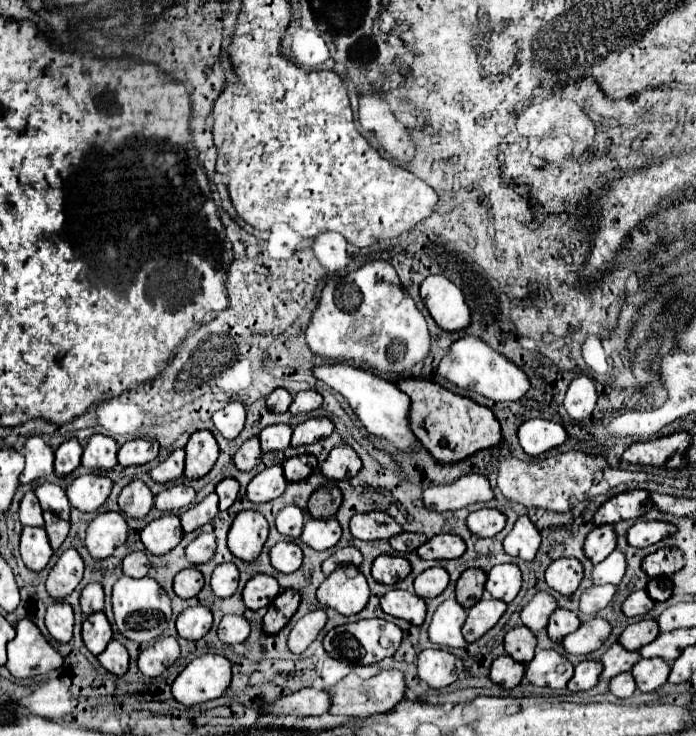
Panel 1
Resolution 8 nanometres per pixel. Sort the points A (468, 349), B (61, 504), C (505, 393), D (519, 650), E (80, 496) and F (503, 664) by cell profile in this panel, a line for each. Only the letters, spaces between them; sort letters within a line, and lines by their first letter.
A C
B
D
E
F

